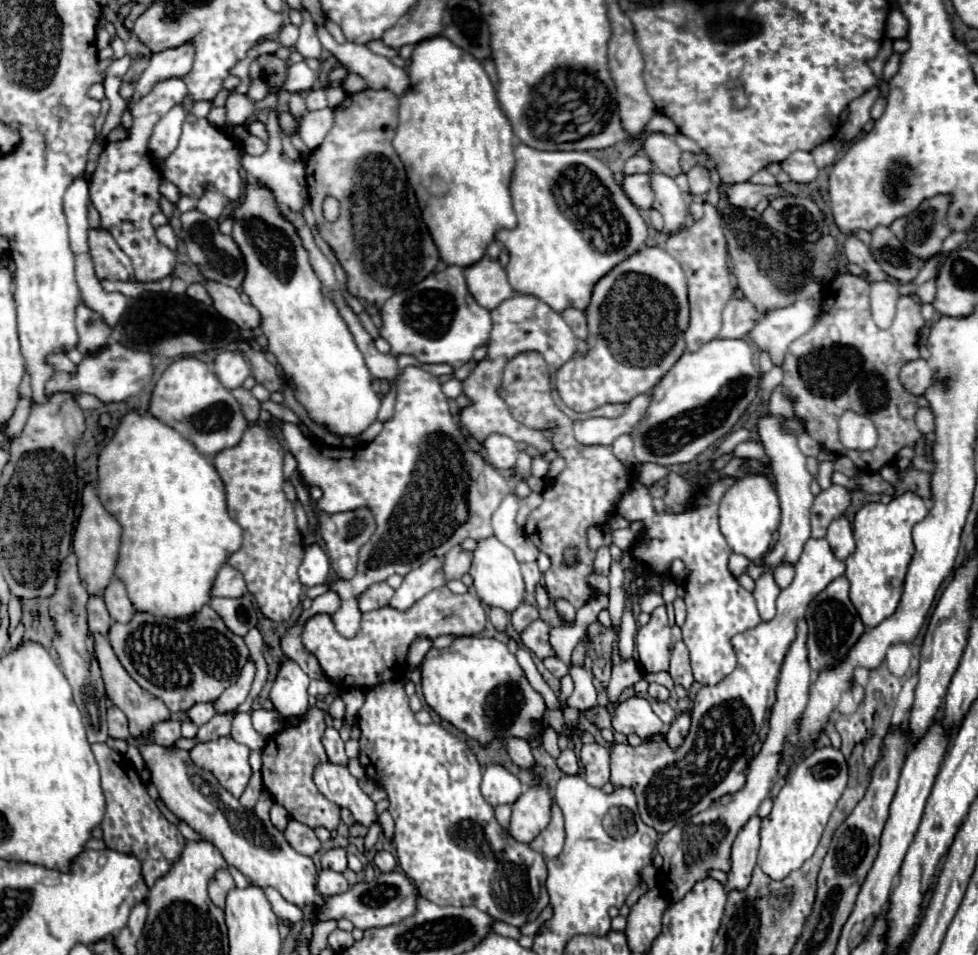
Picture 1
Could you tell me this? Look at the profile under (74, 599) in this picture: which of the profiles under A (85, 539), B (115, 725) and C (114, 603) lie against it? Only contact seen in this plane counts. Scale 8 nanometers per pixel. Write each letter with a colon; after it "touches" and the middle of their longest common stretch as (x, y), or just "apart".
A: touches (78, 573)
B: touches (106, 720)
C: apart

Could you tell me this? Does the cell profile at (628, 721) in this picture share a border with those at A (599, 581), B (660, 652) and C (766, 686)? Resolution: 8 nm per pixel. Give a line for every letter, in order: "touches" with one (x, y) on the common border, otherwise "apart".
A: apart
B: apart
C: touches (653, 733)

